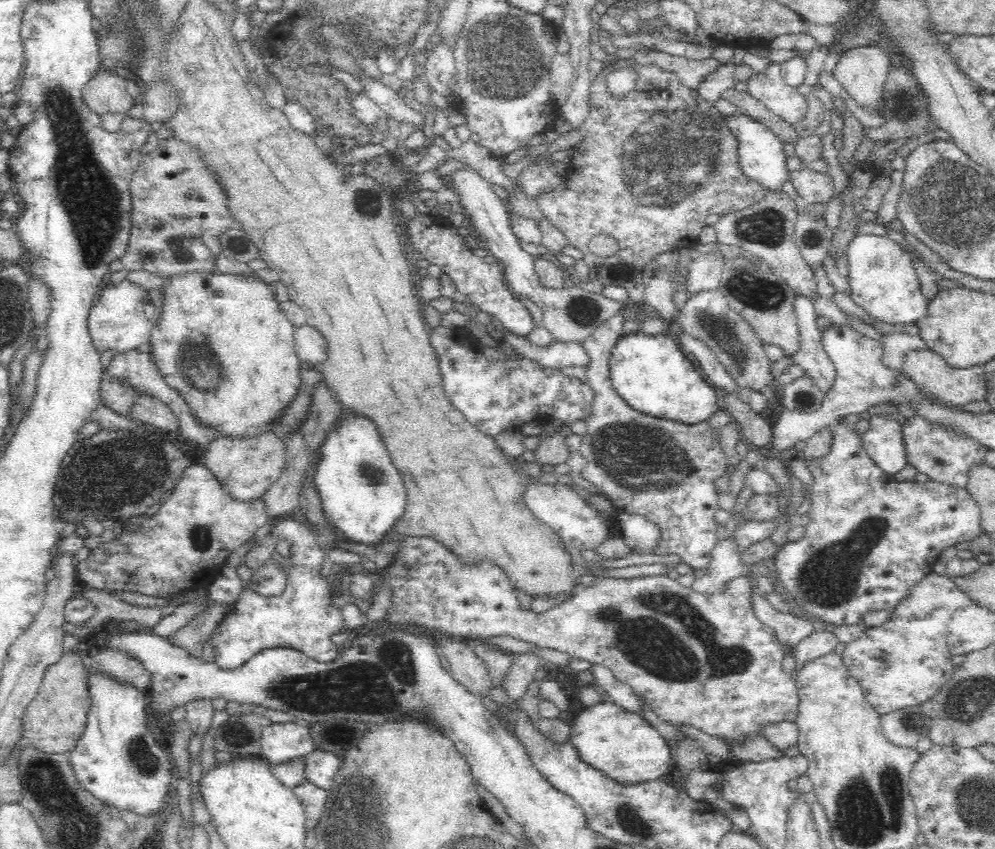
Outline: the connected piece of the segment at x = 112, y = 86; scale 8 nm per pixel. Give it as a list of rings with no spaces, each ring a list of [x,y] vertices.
[[[102,69],[84,85],[83,101],[98,116],[116,112],[126,115],[129,108],[137,102],[127,93],[126,80],[116,72],[108,73]]]

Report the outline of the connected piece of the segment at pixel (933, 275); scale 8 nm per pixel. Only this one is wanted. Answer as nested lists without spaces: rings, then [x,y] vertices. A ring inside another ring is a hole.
[[[888,227],[887,229],[886,237],[896,242],[911,257],[911,266],[912,269],[915,270],[922,294],[927,299],[932,298],[932,296],[938,292],[938,284],[944,280],[944,275],[940,273],[940,270],[934,269],[934,267],[928,263],[928,259],[908,241],[906,235],[889,230],[890,228]]]

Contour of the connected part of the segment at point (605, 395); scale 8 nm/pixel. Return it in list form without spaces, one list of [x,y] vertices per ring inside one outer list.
[[[643,298],[639,302],[632,301],[606,322],[599,323],[582,341],[592,361],[587,378],[595,392],[595,403],[578,448],[586,458],[581,474],[618,510],[646,516],[661,528],[657,554],[677,554],[692,570],[704,570],[713,561],[713,548],[717,543],[714,514],[719,506],[714,482],[728,472],[726,455],[714,445],[707,421],[685,425],[644,414],[617,393],[611,379],[609,360],[622,338],[625,322],[644,321],[646,307]]]

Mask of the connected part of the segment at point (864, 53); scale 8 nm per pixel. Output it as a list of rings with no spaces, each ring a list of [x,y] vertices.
[[[880,44],[839,52],[833,77],[862,106],[874,106],[890,68],[891,49]]]

